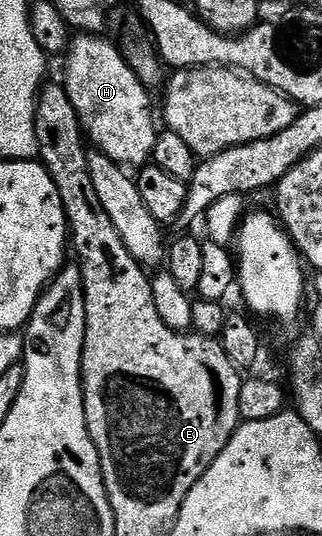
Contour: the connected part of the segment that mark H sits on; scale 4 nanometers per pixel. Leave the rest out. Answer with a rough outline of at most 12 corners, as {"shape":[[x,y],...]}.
{"shape":[[106,36],[66,47],[89,145],[123,167],[154,153],[151,91]]}

